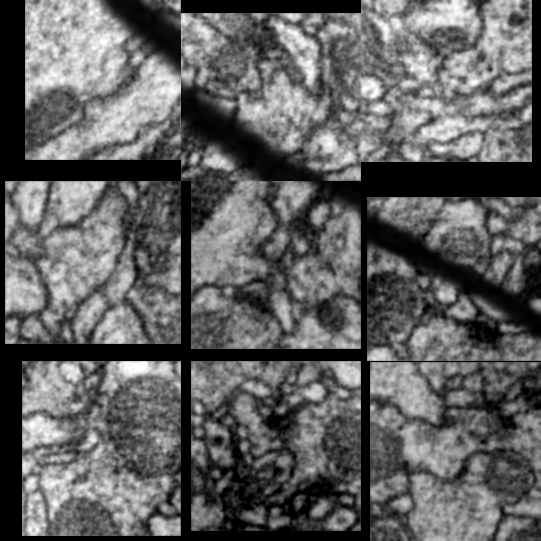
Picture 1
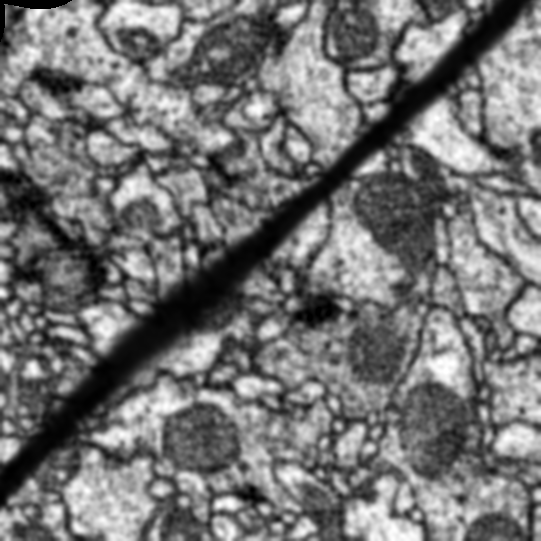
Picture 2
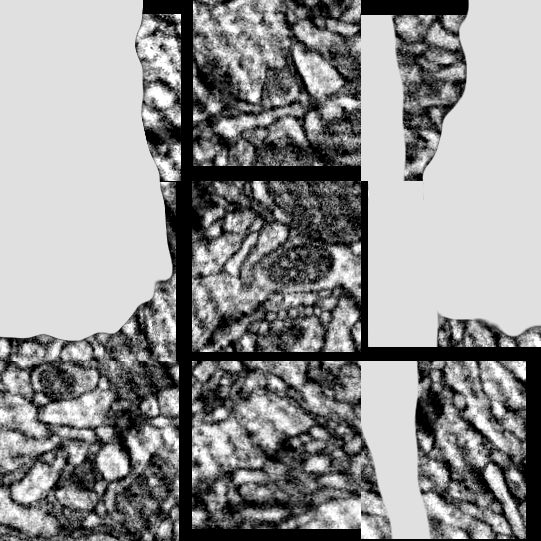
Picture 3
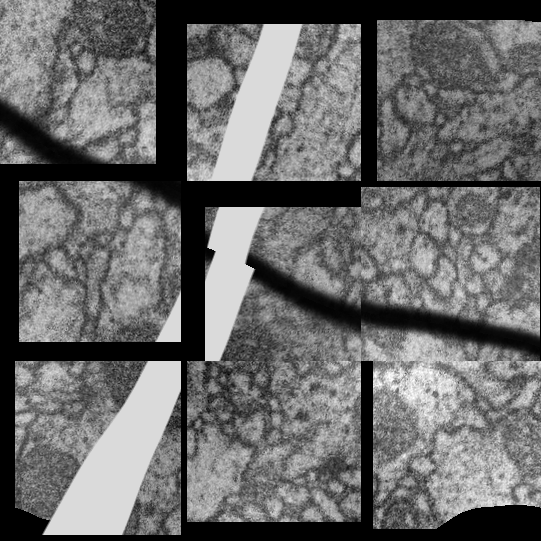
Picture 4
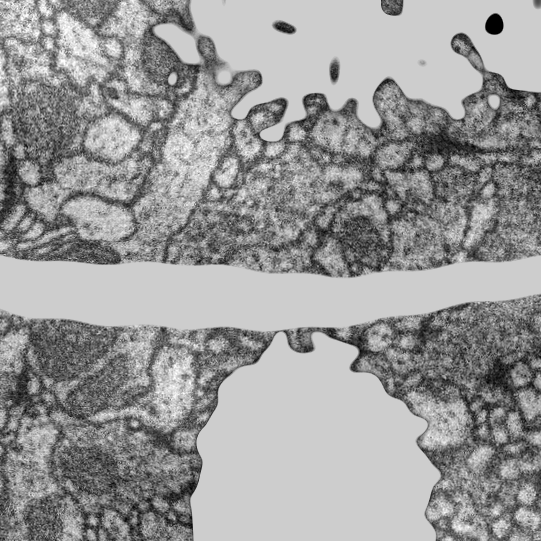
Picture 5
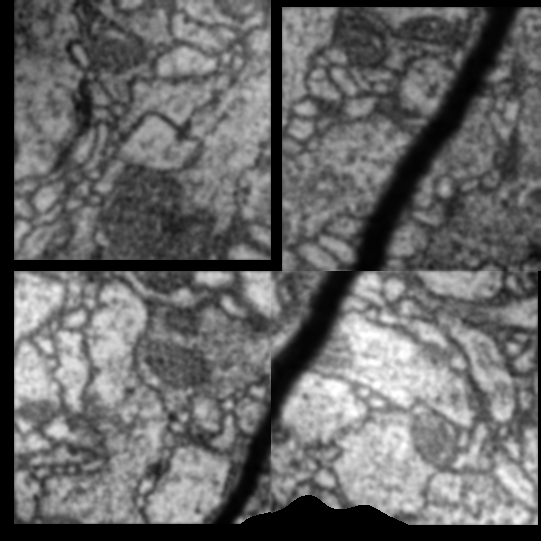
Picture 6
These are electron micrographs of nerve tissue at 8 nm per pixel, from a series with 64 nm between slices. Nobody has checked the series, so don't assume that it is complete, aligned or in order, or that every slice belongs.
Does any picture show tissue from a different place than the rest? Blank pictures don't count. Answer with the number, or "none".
3

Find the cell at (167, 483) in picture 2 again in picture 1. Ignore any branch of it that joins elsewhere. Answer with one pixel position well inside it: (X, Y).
(401, 506)

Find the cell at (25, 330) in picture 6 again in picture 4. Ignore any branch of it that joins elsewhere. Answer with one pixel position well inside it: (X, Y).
(29, 220)

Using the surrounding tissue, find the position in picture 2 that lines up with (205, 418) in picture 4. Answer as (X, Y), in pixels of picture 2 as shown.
(387, 464)

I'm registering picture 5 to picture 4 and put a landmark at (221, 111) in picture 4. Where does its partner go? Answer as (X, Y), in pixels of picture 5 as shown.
(125, 168)

